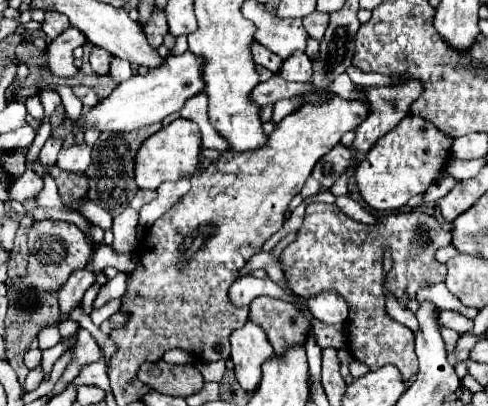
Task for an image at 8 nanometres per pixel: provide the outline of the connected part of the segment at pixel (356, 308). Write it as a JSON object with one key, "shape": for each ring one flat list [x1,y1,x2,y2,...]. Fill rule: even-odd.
{"shape":[[309,204,305,210,305,220,303,226,299,228,299,236,295,242,291,242,283,254,281,254,281,262,285,268,285,278,291,286,291,290,303,298,315,298,317,294,325,292,325,290,335,290,349,306,349,318,347,318,347,350,351,352,351,356,363,364,369,366,369,370,377,370,385,364,395,364,405,382,409,378,413,378,417,374,417,354,415,354,415,334,399,324,397,320,393,320,387,314,387,294,385,290,389,290,399,304,407,306,409,300,413,300,417,296,417,290,437,282,445,280,445,264,437,262,435,252,443,246,451,244,451,232,447,232,435,216,429,216,425,212,419,210,411,210,411,212,397,212,397,214,387,214,387,216,379,216,377,224,361,224,346,216,335,204],[391,252,393,256,393,268,391,272,383,272,383,254]]}

